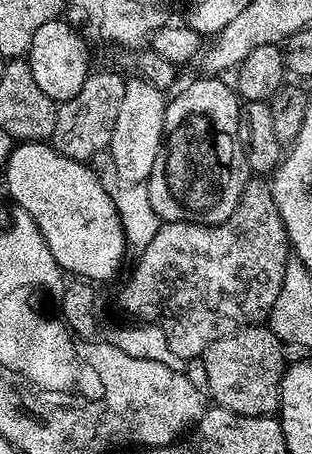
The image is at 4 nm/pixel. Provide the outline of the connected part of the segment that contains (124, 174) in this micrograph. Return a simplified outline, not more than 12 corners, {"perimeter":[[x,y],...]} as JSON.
{"perimeter":[[125,82],[107,157],[117,181],[148,182],[165,136],[167,97]]}

